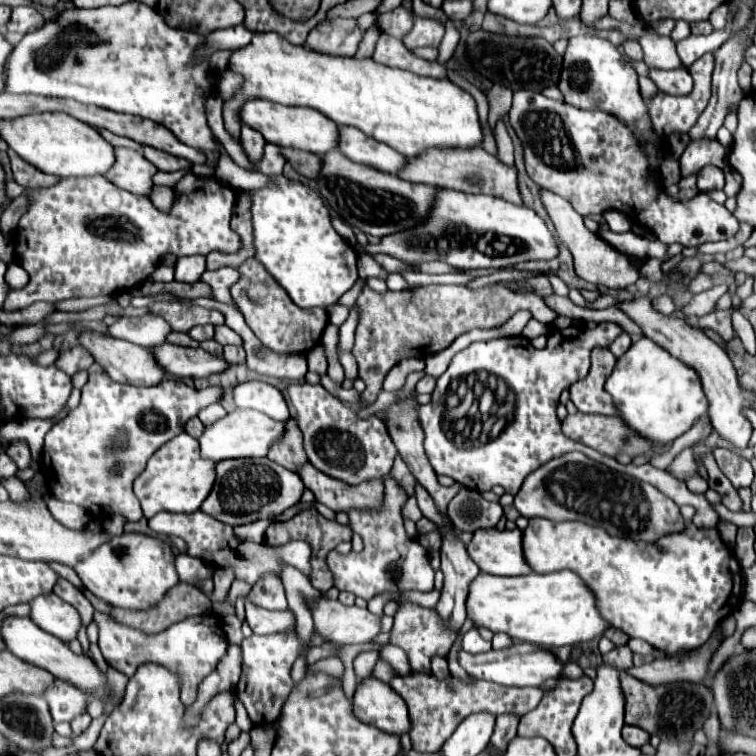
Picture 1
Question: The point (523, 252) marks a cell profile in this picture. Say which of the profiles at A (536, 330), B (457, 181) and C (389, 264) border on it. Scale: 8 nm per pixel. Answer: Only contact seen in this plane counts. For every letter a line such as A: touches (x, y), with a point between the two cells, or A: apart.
A: apart
B: touches (483, 194)
C: touches (395, 257)

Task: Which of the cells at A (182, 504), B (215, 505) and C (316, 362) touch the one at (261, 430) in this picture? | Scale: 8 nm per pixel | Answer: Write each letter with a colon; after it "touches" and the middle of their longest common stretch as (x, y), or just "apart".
A: touches (200, 455)
B: touches (240, 457)
C: apart

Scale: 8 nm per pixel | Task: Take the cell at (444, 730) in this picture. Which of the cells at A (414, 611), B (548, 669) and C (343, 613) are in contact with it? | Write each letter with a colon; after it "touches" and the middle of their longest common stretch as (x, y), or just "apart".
A: touches (420, 671)
B: touches (495, 682)
C: apart

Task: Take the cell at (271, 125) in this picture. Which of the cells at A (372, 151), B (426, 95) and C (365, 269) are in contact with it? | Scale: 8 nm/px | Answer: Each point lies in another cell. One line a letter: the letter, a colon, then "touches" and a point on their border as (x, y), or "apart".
A: touches (338, 136)
B: touches (291, 105)
C: apart

